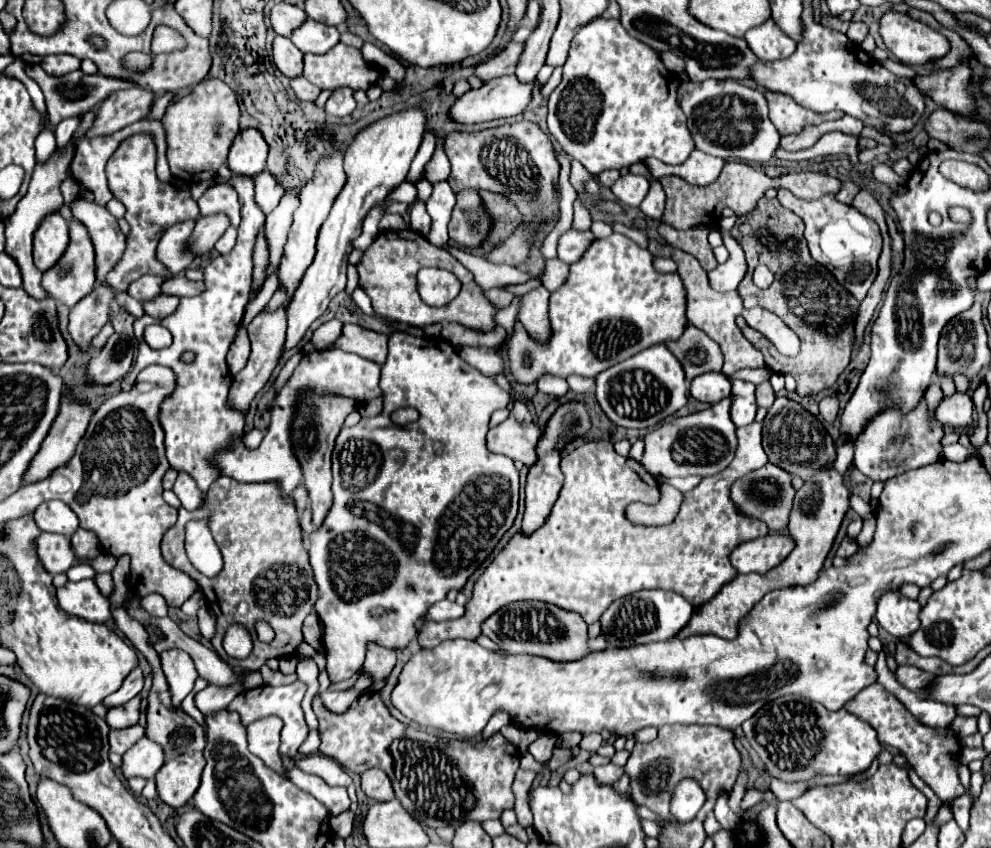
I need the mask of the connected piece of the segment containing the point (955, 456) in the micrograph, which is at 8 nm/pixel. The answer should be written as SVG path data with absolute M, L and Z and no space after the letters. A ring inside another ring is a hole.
M954 442L954 444L946 444L944 446L944 458L950 458L950 460L956 460L956 462L962 462L966 460L968 456L968 448L964 448L960 442ZM950 450L950 452L948 452Z

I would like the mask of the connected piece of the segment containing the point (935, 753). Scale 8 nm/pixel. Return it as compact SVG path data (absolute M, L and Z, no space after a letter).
M878 682L860 691L860 694L856 694L852 700L848 700L844 708L860 716L862 720L868 720L868 724L876 728L880 742L898 748L900 754L906 756L908 764L916 770L916 774L934 790L934 794L940 800L950 800L966 792L966 788L958 778L958 756L962 744L952 726L932 728L918 722L906 707Z

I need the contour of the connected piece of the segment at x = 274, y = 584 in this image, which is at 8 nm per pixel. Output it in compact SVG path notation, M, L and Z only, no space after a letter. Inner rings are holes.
M220 476L210 486L206 494L206 504L200 510L194 512L188 512L184 508L178 510L178 522L172 526L172 530L166 532L162 544L162 556L168 564L186 572L194 580L200 580L206 602L216 616L216 636L210 642L220 654L220 658L226 660L230 666L258 670L268 658L282 658L296 652L296 648L304 640L302 622L312 612L318 600L318 586L308 560L308 550L302 544L298 510L292 498L282 496L280 484L276 482L242 484L232 478ZM188 520L208 520L208 528L224 560L222 570L214 578L200 574L186 556L184 534ZM242 600L250 604L250 612L246 616L240 616L236 610L236 606ZM258 618L268 620L270 626L276 630L274 642L266 644L256 638L254 622ZM234 622L242 624L252 634L254 640L252 654L244 660L228 656L222 648L222 638L228 626Z

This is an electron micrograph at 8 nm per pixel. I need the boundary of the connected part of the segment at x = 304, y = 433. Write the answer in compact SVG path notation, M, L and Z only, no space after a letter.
M308 396L308 400L300 400L294 428L292 428L292 444L294 452L302 464L304 472L304 486L310 492L312 498L312 520L318 528L328 512L328 506L332 506L332 470L330 470L330 456L334 448L334 440L340 434L346 416L356 410L358 406L352 404L352 400L340 400L340 396Z

